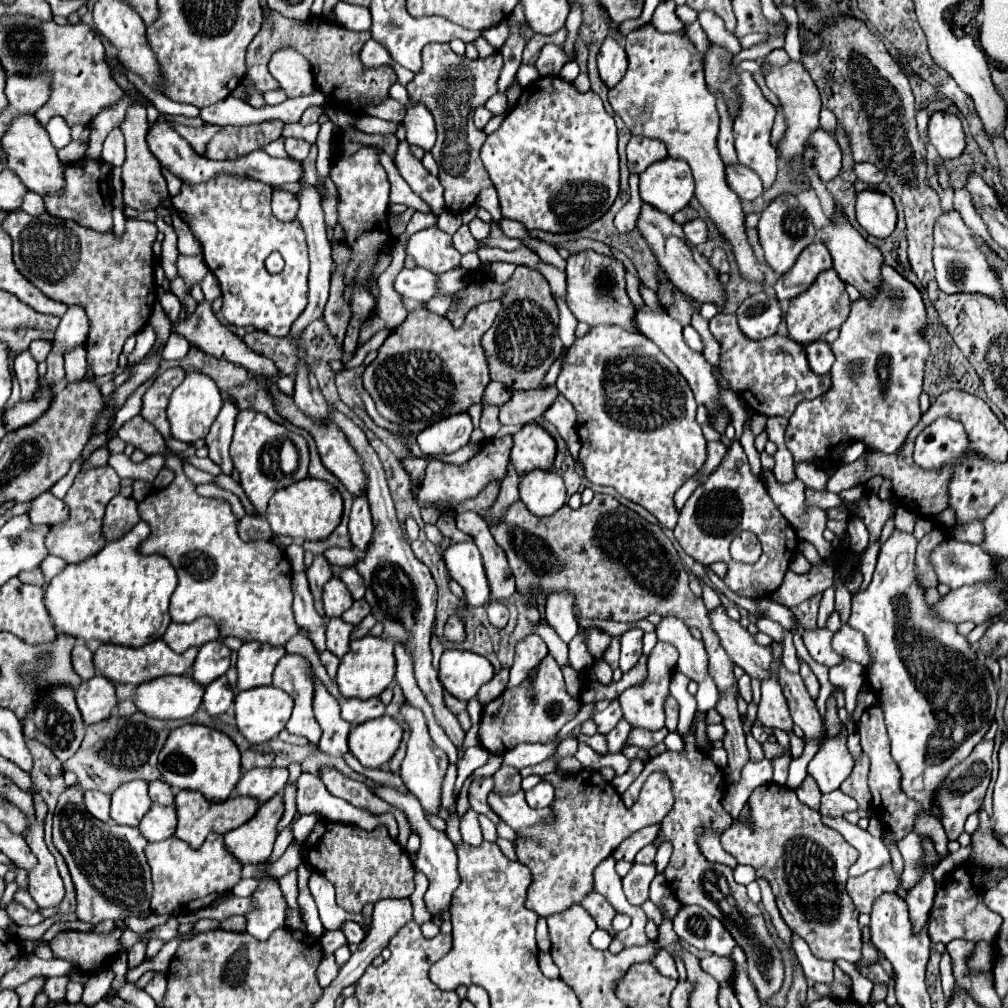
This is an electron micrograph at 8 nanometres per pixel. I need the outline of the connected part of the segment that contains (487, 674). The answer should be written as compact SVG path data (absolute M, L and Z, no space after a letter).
M445 650L439 666L439 680L445 692L459 700L471 700L479 688L493 678L487 658L467 650Z

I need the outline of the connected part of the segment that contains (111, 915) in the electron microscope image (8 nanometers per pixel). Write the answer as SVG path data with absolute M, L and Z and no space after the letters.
M79 784L65 788L65 792L57 800L55 814L53 814L53 844L65 858L65 864L73 878L73 886L75 886L75 894L77 894L75 912L77 912L79 920L99 924L103 920L123 920L127 914L141 914L141 912L151 910L149 902L151 902L153 884L151 884L149 864L143 854L147 840L143 838L143 834L137 828L117 826L111 822L101 822L101 820L93 818L83 804L83 790Z

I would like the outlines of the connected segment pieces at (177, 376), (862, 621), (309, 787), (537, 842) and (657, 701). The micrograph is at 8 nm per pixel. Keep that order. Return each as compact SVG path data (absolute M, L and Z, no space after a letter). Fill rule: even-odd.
M171 368L167 372L163 372L161 376L157 376L155 382L149 386L149 390L143 396L141 416L147 422L151 422L165 438L171 436L169 434L169 422L167 422L167 416L165 416L165 408L169 404L171 392L181 384L183 378L185 378L183 370Z
M899 530L885 540L879 550L877 568L869 588L853 594L853 614L849 618L849 626L865 634L873 656L873 664L865 670L865 676L871 690L879 696L879 704L885 712L885 724L891 738L891 756L903 774L901 788L907 796L921 802L927 812L935 814L933 790L947 776L947 772L965 760L983 740L995 716L997 686L985 666L985 660L979 660L967 638L957 632L957 624L939 620L931 604L925 602L925 586L921 586L915 578L915 546L915 536ZM927 696L935 696L935 712Z
M309 772L301 774L301 778L295 782L295 790L297 790L297 796L295 796L297 814L321 812L329 820L343 822L343 824L355 824L361 830L373 830L375 824L385 824L391 838L397 838L399 830L397 830L397 820L395 820L393 814L371 816L365 810L353 808L345 800L331 796L327 792L327 788L323 786L323 782Z
M581 770L577 774L567 774L567 776L551 772L545 774L543 780L551 782L555 788L555 800L551 802L551 808L555 808L555 824L551 824L551 828L535 824L535 828L523 828L523 832L517 832L515 852L517 858L525 862L525 866L529 866L533 876L531 888L527 892L527 908L531 908L537 916L547 918L555 912L565 912L567 908L571 908L571 904L581 904L583 896L587 896L587 892L593 892L593 870L599 866L599 862L611 856L611 852L633 832L645 826L659 824L673 808L673 792L671 792L671 780L663 772L653 772L643 784L639 800L631 808L625 808L617 790L599 772Z
M657 642L657 646L651 650L649 660L647 660L647 668L649 668L649 678L643 686L633 686L627 688L617 700L621 706L621 712L625 716L625 720L631 726L639 726L639 728L647 728L647 730L659 730L665 726L665 712L663 712L663 702L669 694L669 678L673 674L673 668L677 664L677 648L671 644L663 644Z

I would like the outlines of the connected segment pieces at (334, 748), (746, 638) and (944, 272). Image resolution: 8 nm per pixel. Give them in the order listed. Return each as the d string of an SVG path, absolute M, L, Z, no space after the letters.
M311 672L311 676L315 680L315 720L323 730L319 750L331 756L341 756L349 750L347 736L351 732L351 724L339 716L339 702L331 696L327 686L315 676L315 672Z
M721 606L709 616L713 630L721 638L721 646L731 656L731 660L745 670L745 674L757 680L765 680L773 674L771 664L775 662L775 656L771 646L759 646L755 638L739 622L731 620Z
M943 212L933 230L933 266L935 266L935 280L941 292L953 294L953 292L967 292L967 294L981 294L981 296L991 296L995 304L1005 304L1003 288L999 284L997 270L989 264L987 256L981 250L979 240L959 236L957 232L957 222L959 222L959 212Z

